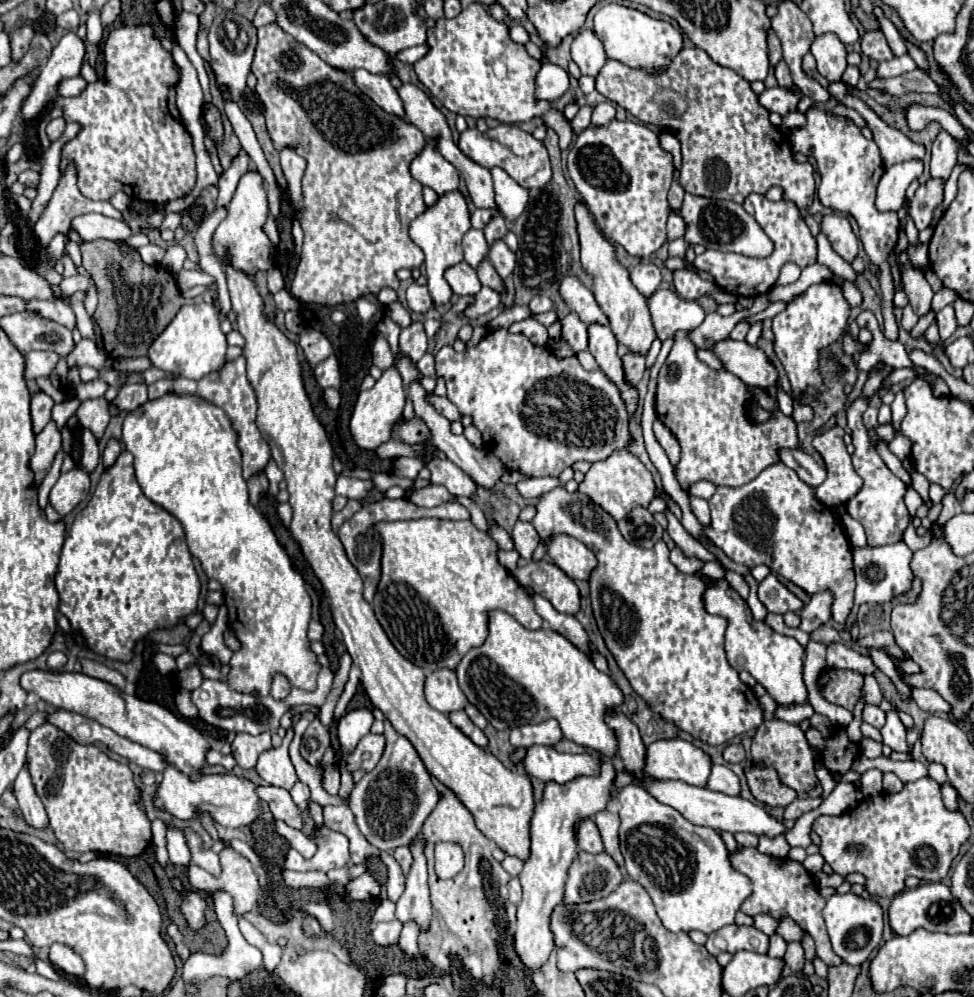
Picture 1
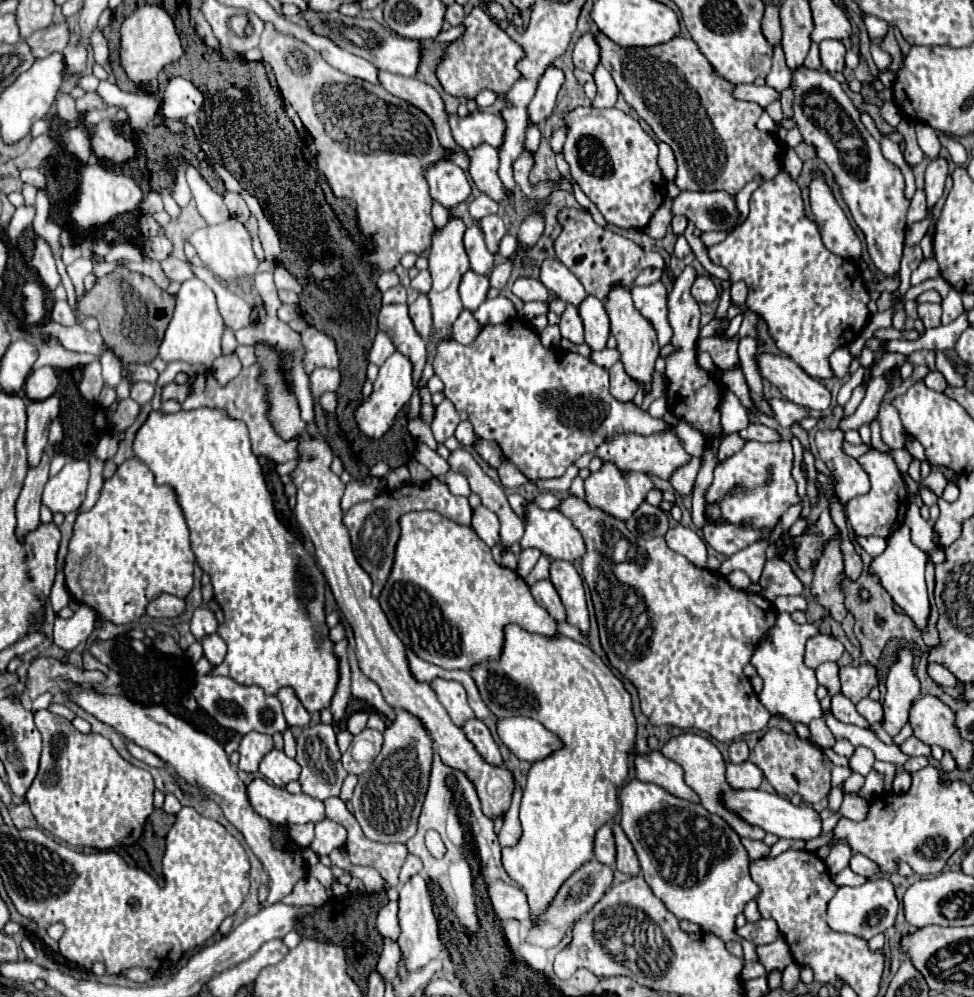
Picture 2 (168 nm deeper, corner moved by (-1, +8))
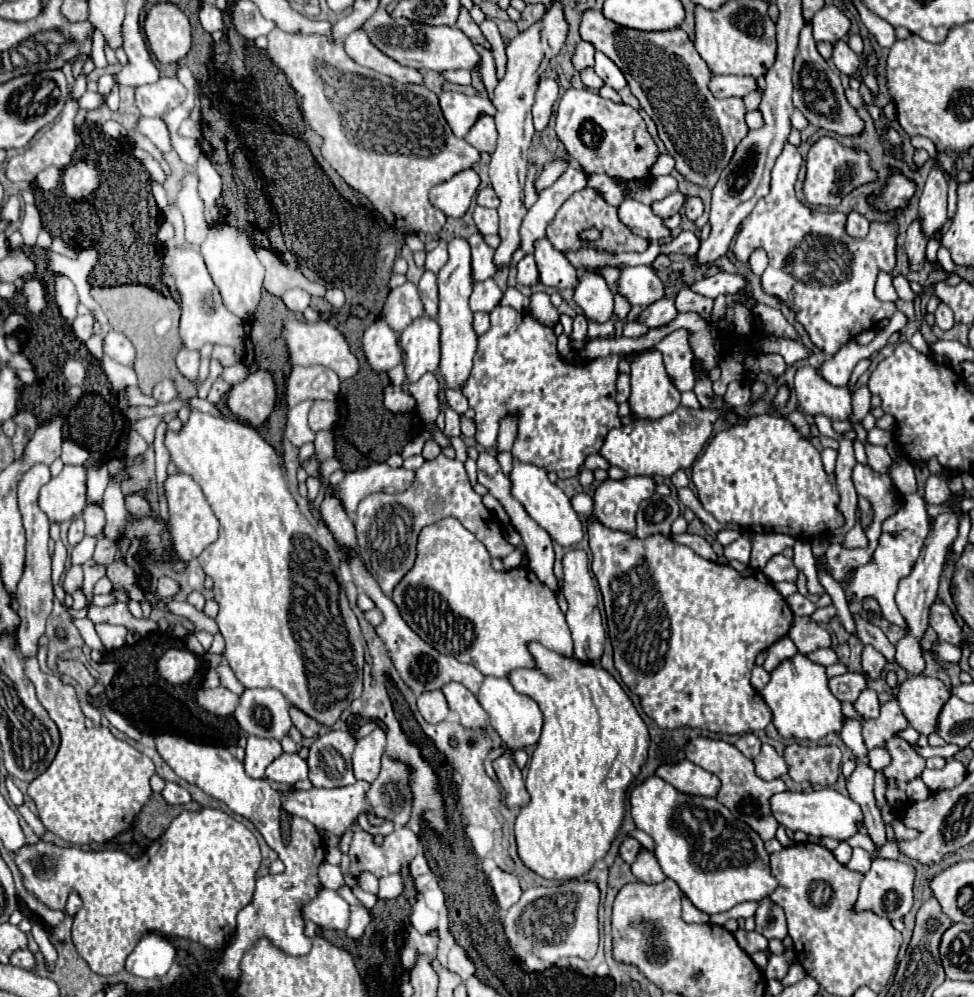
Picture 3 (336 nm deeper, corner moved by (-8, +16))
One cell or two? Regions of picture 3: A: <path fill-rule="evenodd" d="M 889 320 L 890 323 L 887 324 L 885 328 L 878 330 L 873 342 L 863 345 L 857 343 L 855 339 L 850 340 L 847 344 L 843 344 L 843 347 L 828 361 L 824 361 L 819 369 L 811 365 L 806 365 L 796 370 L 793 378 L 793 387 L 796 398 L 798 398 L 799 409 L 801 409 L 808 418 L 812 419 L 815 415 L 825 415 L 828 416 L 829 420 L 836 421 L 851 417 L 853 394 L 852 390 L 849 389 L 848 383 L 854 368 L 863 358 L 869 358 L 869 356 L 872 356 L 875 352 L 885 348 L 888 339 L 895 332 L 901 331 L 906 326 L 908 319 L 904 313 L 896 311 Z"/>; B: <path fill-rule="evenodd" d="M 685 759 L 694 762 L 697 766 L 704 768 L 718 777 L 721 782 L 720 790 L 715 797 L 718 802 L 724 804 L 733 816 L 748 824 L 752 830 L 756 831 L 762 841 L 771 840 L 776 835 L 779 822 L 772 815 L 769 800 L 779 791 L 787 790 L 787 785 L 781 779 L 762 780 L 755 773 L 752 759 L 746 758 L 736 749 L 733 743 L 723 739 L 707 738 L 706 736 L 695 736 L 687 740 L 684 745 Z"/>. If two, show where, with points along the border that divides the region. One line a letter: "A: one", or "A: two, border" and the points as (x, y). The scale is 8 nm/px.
A: two, border (819, 369), (819, 373), (829, 383), (837, 386), (847, 385)
B: one

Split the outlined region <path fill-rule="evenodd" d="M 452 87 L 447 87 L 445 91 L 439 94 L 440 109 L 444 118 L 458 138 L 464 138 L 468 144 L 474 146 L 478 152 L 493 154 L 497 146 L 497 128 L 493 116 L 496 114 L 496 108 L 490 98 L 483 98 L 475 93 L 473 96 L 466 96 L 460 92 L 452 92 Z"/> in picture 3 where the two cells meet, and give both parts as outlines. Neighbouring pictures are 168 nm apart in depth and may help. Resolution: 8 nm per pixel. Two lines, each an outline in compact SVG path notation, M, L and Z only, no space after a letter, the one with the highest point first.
M447 87L439 94L440 109L444 118L458 138L465 138L480 116L494 116L496 108L490 98L483 98L475 93L466 96L460 92L452 92Z
M480 116L464 140L480 153L493 154L497 146L497 128L493 116Z

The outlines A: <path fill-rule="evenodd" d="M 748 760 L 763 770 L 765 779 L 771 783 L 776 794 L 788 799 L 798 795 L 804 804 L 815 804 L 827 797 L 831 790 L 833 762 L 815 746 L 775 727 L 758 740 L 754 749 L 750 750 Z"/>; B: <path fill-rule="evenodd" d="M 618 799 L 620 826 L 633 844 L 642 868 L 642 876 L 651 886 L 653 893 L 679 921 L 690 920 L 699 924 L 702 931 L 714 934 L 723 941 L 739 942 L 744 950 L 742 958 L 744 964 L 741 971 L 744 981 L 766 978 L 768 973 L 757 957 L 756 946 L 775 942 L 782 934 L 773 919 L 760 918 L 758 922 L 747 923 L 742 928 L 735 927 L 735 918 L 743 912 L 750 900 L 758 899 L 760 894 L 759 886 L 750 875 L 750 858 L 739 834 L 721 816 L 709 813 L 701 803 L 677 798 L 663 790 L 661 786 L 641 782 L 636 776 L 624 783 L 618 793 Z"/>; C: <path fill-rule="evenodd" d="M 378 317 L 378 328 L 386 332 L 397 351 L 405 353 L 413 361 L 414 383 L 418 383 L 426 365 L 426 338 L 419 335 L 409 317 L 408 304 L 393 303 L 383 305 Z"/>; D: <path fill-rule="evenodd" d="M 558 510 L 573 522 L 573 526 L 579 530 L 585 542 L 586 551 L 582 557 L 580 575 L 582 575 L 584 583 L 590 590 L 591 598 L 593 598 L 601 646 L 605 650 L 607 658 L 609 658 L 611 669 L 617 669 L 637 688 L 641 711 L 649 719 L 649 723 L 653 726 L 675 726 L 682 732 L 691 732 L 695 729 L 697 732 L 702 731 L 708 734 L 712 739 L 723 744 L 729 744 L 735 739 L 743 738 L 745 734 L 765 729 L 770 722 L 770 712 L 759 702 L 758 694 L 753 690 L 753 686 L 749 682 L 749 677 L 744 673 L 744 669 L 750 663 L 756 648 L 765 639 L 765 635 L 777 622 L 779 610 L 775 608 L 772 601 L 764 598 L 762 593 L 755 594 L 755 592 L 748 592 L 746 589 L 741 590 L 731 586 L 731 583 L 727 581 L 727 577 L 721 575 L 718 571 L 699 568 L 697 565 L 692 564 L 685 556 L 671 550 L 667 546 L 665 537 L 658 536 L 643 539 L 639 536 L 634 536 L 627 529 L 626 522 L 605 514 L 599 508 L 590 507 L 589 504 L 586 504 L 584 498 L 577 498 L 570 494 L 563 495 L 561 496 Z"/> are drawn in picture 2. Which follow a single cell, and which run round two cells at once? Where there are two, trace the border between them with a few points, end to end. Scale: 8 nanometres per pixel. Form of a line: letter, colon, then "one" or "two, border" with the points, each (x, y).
A: one
B: two, border (736, 928), (735, 930), (744, 939), (756, 945)
C: one
D: one

